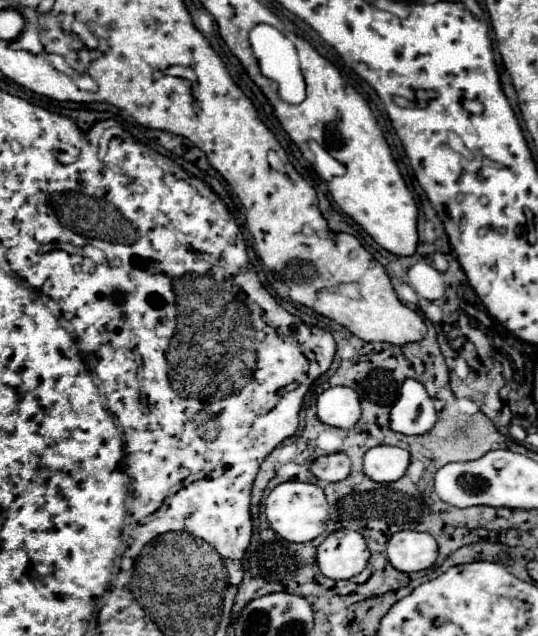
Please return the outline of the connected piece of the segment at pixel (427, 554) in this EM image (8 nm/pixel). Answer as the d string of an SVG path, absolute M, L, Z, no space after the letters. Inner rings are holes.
M396 532L388 540L386 556L390 564L400 572L426 570L436 562L438 544L428 532Z

